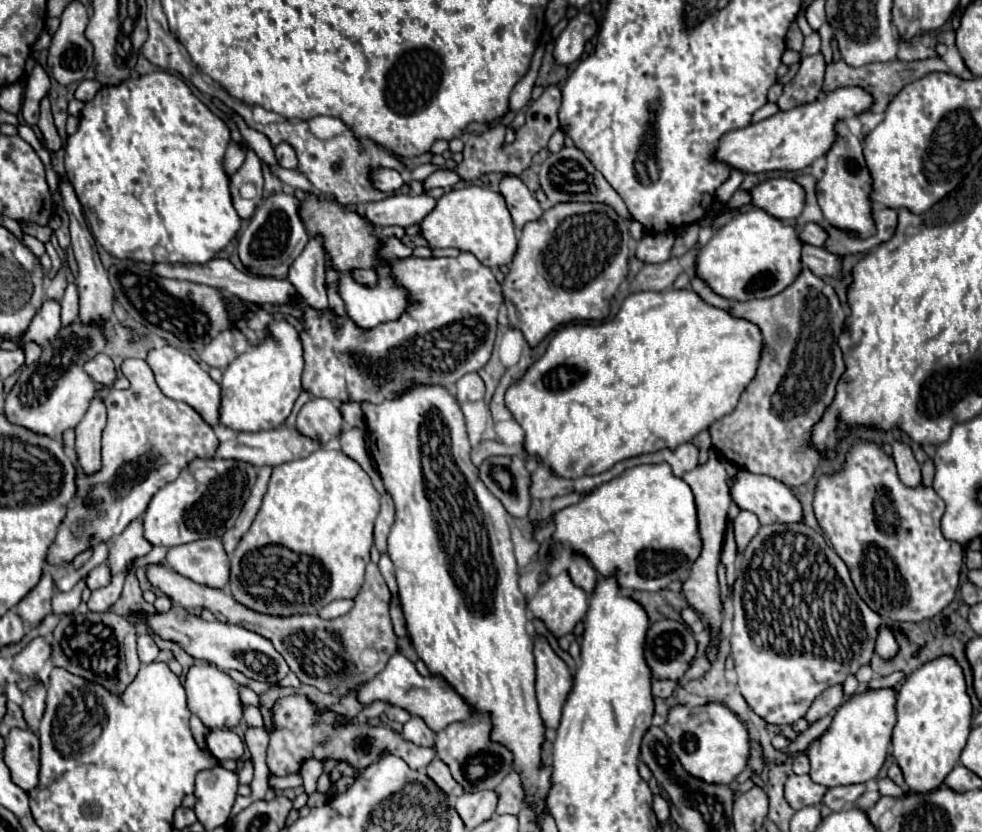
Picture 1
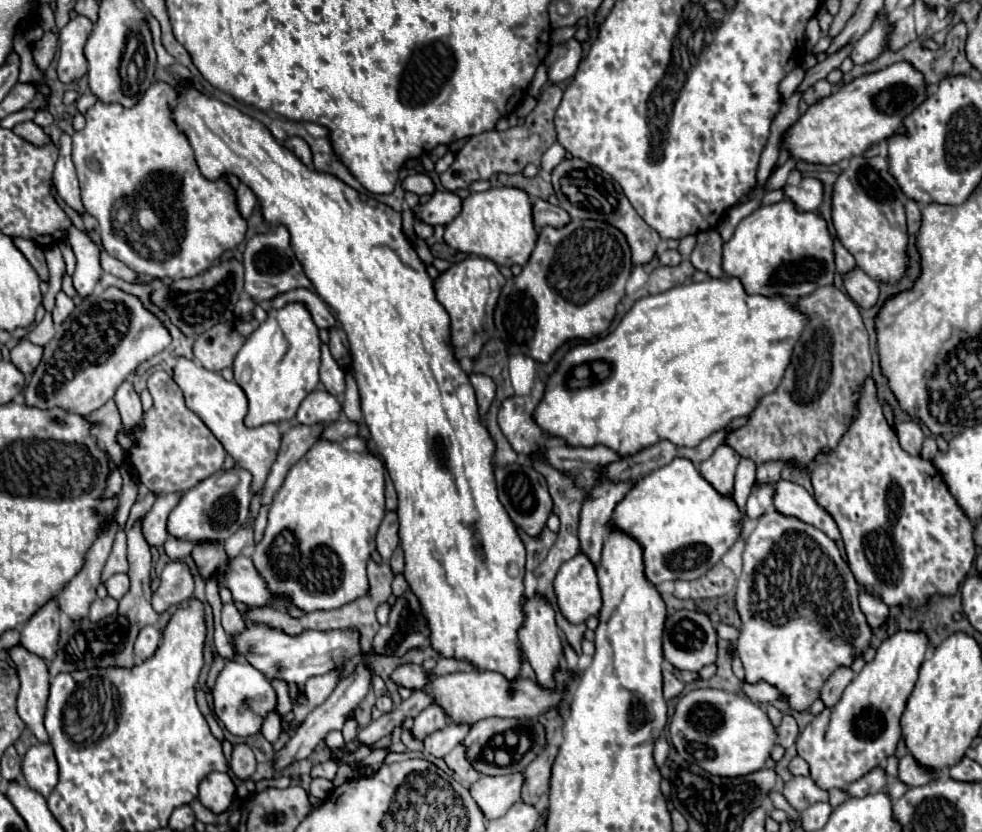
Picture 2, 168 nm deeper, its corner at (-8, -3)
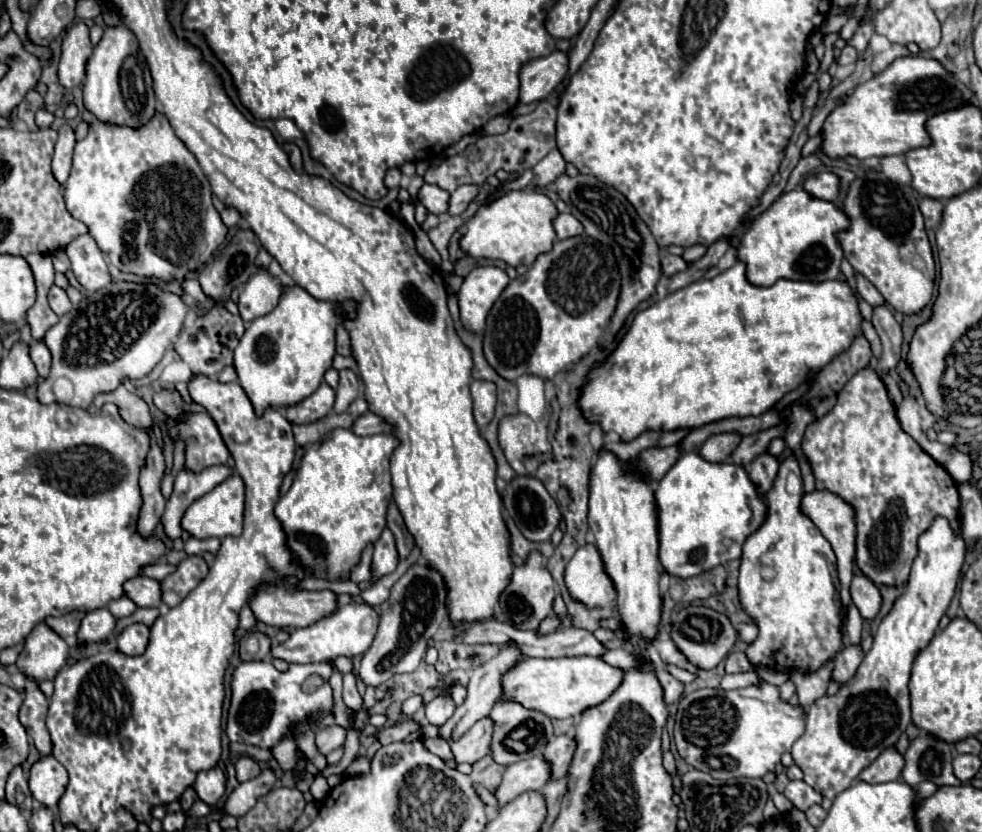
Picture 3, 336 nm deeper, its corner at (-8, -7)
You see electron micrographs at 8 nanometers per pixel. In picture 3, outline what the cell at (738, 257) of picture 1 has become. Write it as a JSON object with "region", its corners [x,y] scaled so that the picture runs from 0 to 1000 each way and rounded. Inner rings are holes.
{"region":[[[810,227],[797,232],[781,254],[777,254],[767,270],[757,280],[755,294],[751,299],[753,311],[761,319],[761,335],[767,343],[787,343],[791,335],[812,335],[812,338],[842,338],[854,333],[854,319],[858,311],[856,292],[852,290],[854,278],[865,275],[865,261],[856,249],[846,242],[836,242],[826,237],[820,227]]]}

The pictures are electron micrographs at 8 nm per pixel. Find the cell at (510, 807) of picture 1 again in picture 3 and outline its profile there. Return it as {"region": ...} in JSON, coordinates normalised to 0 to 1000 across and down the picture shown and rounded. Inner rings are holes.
{"region":[[[567,883],[567,886],[563,886],[563,891],[559,891],[553,907],[561,915],[563,936],[569,936],[579,927],[586,900],[588,900],[588,893],[581,883]]]}

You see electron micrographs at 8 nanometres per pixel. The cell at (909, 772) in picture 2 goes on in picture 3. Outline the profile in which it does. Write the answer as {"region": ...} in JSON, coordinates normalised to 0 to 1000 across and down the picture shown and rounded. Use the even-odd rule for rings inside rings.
{"region":[[[946,881],[932,886],[922,905],[920,936],[926,944],[934,944],[938,939],[950,939],[954,944],[981,944],[970,931],[968,900],[968,893],[952,888]]]}

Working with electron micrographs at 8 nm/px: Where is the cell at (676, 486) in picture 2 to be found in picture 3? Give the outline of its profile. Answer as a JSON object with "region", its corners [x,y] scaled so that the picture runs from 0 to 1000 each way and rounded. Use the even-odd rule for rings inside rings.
{"region":[[[698,542],[667,585],[671,614],[671,674],[689,694],[738,679],[755,669],[755,657],[781,621],[779,597],[763,576],[757,559],[724,556],[708,542]]]}

